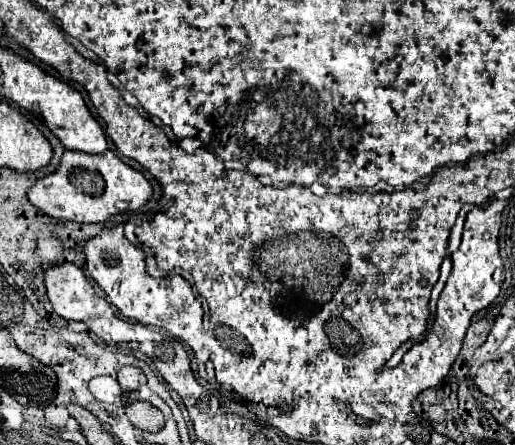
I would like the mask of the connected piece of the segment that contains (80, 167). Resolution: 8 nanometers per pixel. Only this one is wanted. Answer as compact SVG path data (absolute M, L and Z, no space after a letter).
M65 150L55 172L39 178L27 196L33 206L53 218L75 222L105 222L117 212L141 208L151 198L151 192L153 190L149 180L141 172L123 164L111 150L107 150L103 156Z

